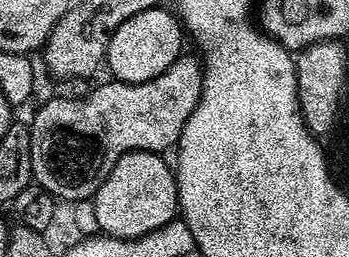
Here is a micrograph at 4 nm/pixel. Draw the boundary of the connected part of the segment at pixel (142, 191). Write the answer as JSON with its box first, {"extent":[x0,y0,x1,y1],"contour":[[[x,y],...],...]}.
{"extent":[92,150,178,238],"contour":[[[150,150],[127,152],[111,168],[111,172],[103,180],[103,184],[92,197],[98,228],[102,235],[111,238],[138,238],[147,236],[147,232],[155,232],[168,222],[178,217],[177,175],[174,167],[164,162],[161,154],[153,154]]]}

